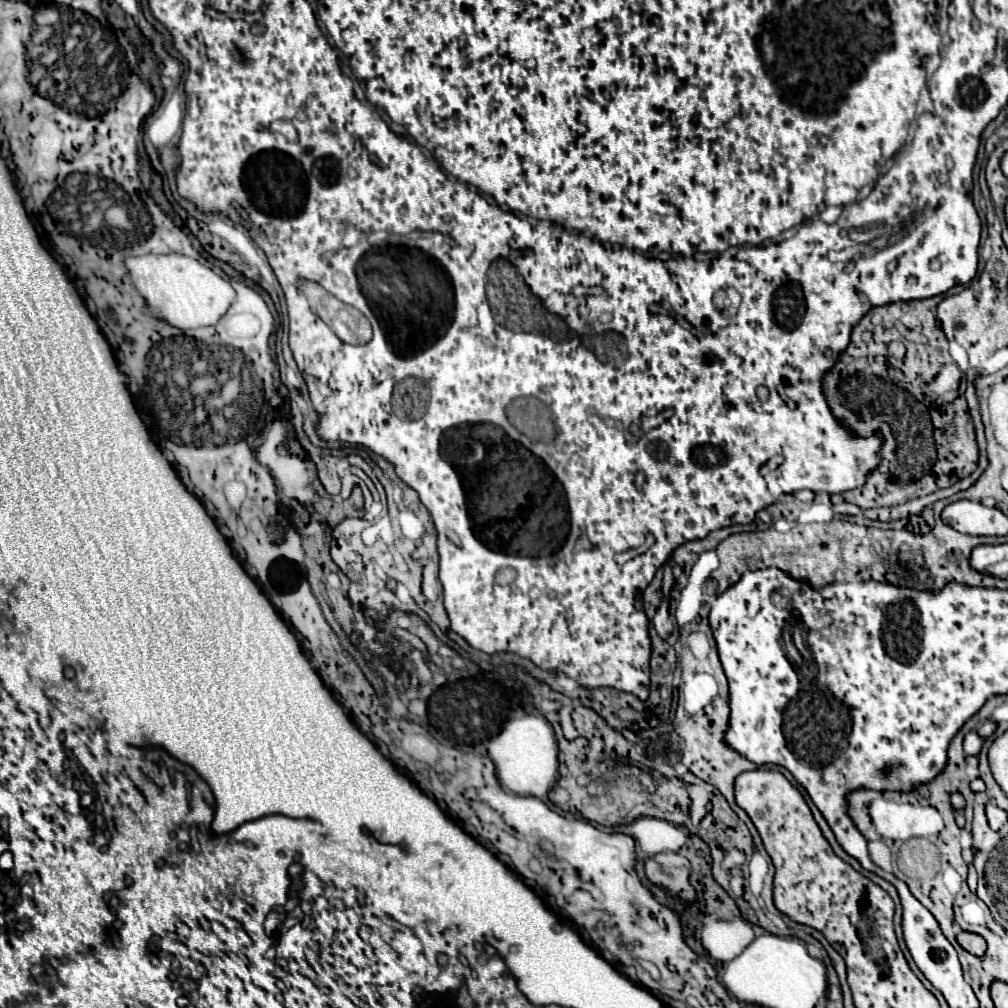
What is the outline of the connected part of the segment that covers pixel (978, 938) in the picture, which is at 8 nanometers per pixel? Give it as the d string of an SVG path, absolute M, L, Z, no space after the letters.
M960 931L956 935L956 939L972 955L984 955L984 951L986 951L986 939L982 939L982 935L974 935L970 931Z

